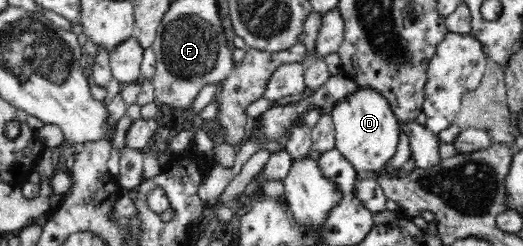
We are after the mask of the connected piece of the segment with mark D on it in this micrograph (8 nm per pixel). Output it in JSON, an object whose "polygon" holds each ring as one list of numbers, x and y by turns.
{"polygon":[[357,87,355,92,337,100,332,108,330,116,335,126,335,148,356,166,358,174,369,174,387,167,395,156,400,133,388,98,373,88]]}

